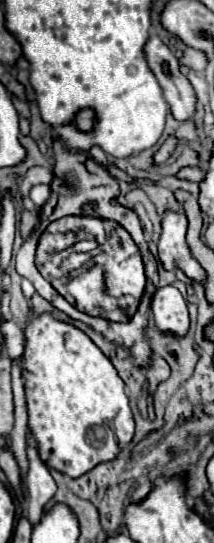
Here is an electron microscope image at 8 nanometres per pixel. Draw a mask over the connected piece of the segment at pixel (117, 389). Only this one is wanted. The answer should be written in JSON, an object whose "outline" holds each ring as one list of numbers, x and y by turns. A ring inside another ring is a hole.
{"outline":[[33,313,33,321,25,329,25,339,27,345,21,359,25,377,25,399,29,409,29,429,37,439,41,461,51,469,77,479,85,475,85,471,97,467,97,463,117,459,117,455,131,443,135,423,129,409,129,399,125,395,125,385,111,361,83,331,57,321,49,313,43,313,41,317]]}

